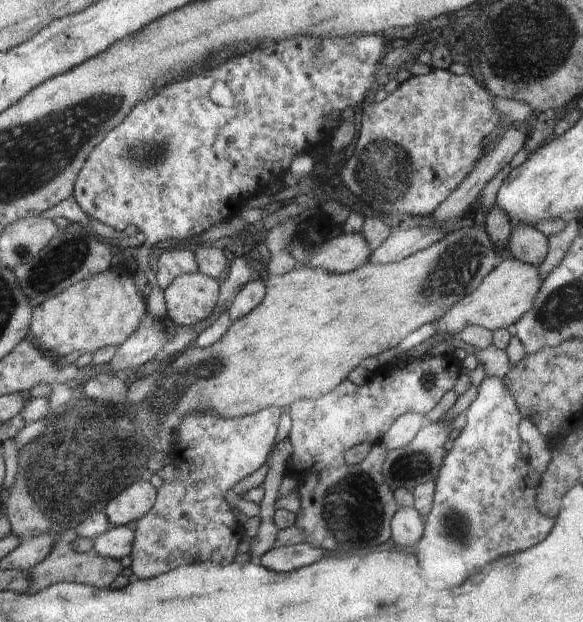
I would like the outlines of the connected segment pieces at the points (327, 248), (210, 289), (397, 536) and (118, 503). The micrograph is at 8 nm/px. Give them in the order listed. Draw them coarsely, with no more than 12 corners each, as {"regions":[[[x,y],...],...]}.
{"regions":[[[362,233],[324,240],[306,266],[352,272],[372,249]],[[183,274],[165,290],[168,316],[191,327],[217,309],[218,282]],[[401,508],[393,518],[398,546],[414,546],[424,534],[421,514]],[[138,479],[107,504],[114,526],[134,526],[157,506],[159,489]]]}

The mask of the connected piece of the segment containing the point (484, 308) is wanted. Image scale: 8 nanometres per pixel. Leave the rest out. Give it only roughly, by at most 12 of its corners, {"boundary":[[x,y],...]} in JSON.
{"boundary":[[499,259],[436,328],[508,328],[533,310],[541,270]]}

